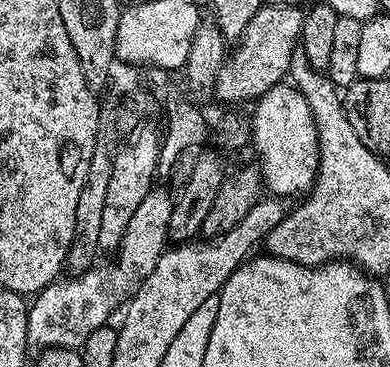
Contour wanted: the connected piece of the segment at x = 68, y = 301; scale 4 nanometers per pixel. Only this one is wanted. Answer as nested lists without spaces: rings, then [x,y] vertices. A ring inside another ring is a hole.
[[[160,189],[150,191],[146,199],[139,201],[139,209],[135,209],[127,225],[127,233],[115,252],[113,263],[98,262],[76,277],[69,277],[73,279],[58,278],[37,292],[28,304],[27,337],[30,348],[80,349],[89,334],[95,333],[95,329],[106,326],[112,320],[109,318],[113,310],[132,299],[141,282],[149,276],[151,269],[155,269],[155,261],[159,261],[159,257],[167,250],[173,200],[172,194],[168,195]]]

